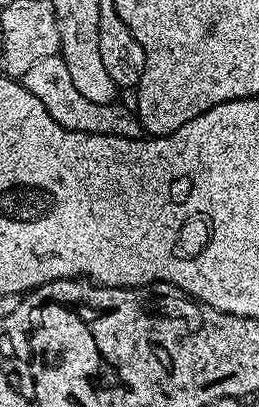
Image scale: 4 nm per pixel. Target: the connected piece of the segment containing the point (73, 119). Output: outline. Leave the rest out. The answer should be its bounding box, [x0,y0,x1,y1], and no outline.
[21,55,144,137]

